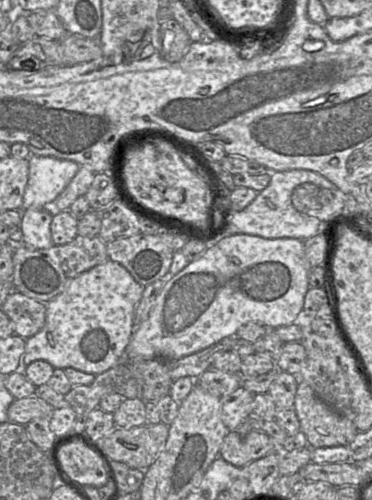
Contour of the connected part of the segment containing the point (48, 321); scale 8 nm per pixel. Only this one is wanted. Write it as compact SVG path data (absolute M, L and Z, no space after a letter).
M111 260L74 278L62 293L46 303L45 324L39 332L26 339L20 370L34 361L44 360L54 368L72 368L99 375L121 363L133 334L135 310L141 300L143 289L144 287L136 282L126 268Z

